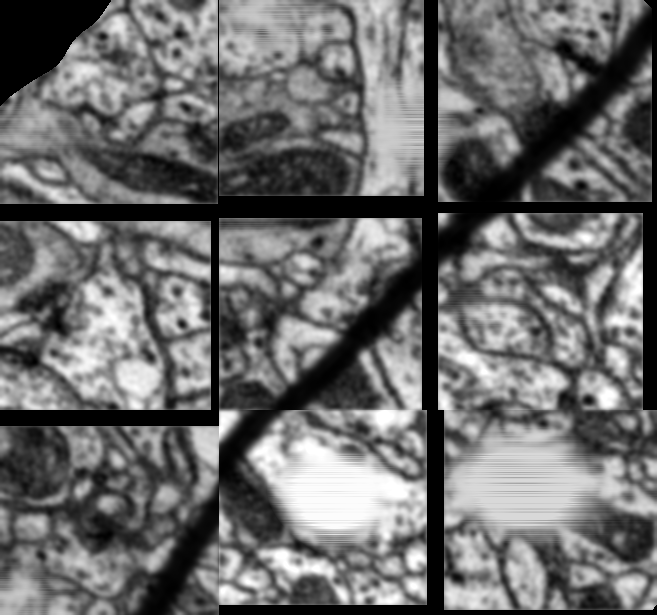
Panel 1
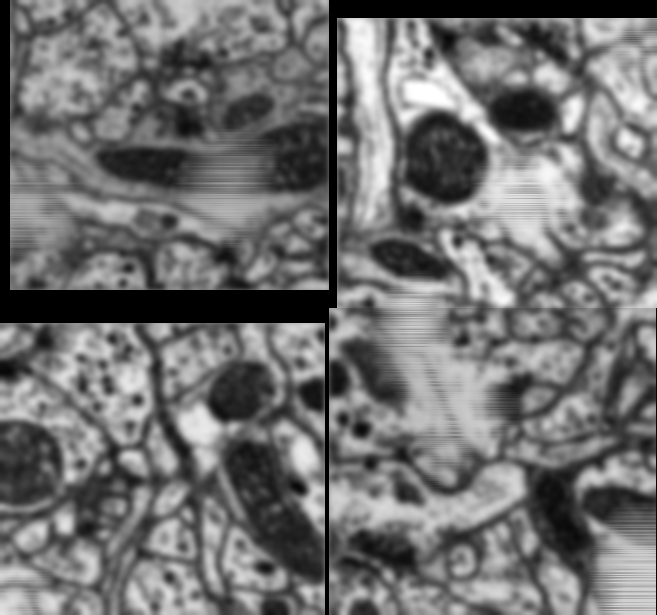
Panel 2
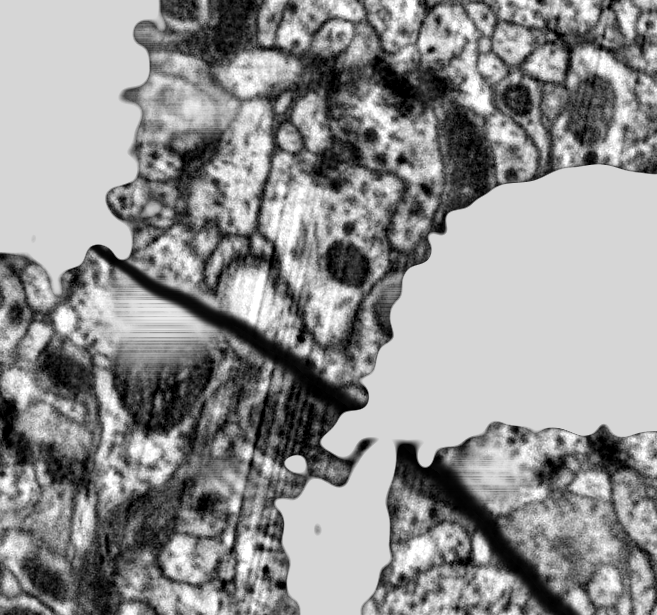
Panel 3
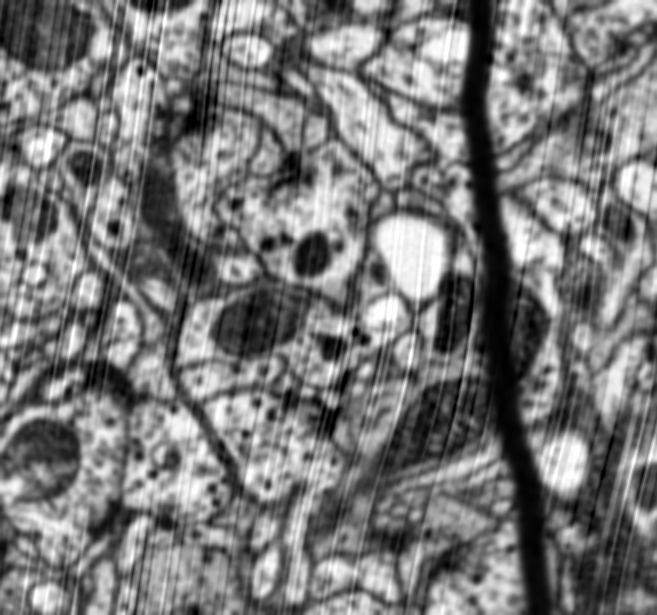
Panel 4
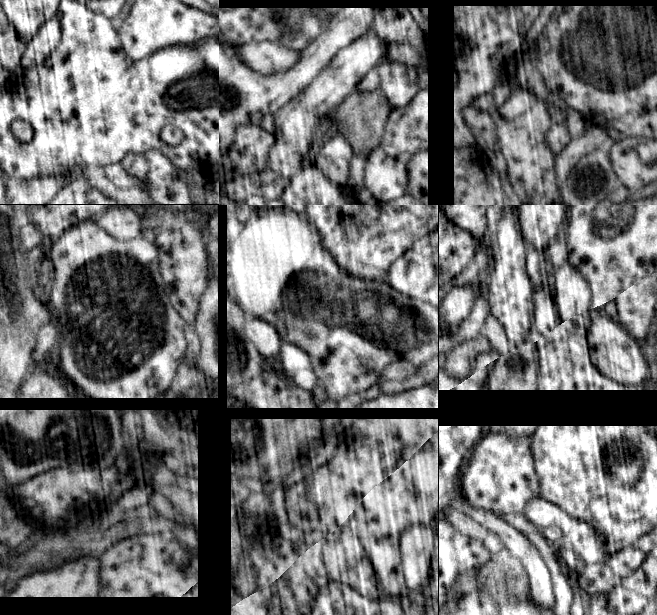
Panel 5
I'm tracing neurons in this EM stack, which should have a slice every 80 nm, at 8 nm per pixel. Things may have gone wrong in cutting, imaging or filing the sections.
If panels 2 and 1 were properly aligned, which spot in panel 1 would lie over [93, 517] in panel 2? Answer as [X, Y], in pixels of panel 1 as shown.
[105, 519]

